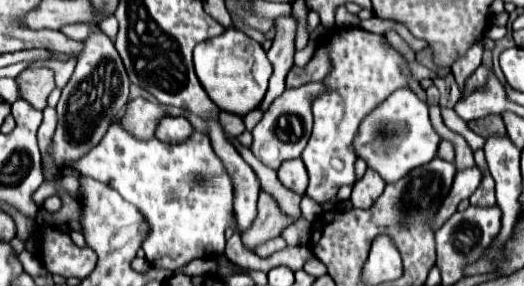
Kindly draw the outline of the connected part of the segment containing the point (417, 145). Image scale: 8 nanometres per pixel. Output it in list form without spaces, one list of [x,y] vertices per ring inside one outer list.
[[[403,87],[391,93],[367,119],[363,119],[359,135],[355,135],[355,155],[377,171],[385,183],[395,183],[415,167],[429,163],[437,153],[439,141],[441,137],[429,121],[427,105],[409,87]]]

